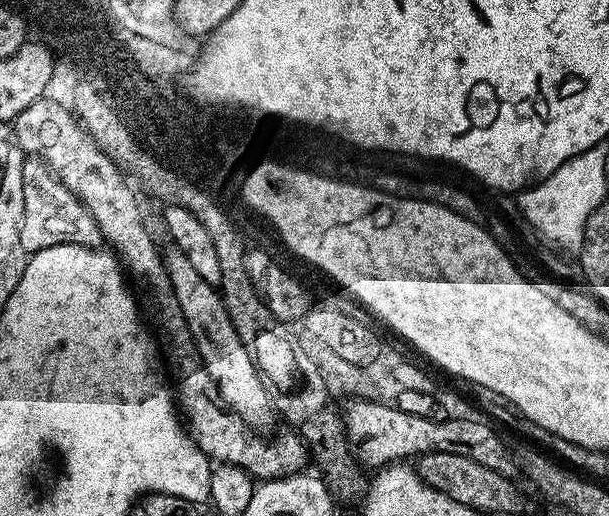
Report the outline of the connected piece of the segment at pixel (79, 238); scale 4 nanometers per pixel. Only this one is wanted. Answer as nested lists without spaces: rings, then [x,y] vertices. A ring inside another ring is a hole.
[[[27,156],[22,163],[24,183],[24,215],[20,219],[20,243],[28,255],[57,245],[88,245],[98,247],[104,238],[96,219],[84,203],[39,157]]]

